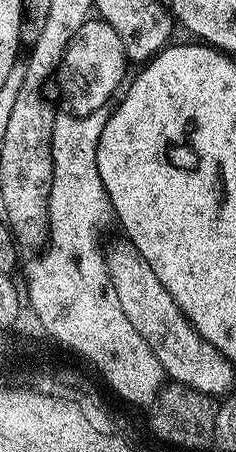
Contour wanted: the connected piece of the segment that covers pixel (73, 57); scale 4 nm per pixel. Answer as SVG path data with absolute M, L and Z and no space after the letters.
M91 18L84 22L84 26L80 26L80 30L76 30L72 42L66 48L61 67L64 70L66 68L62 80L66 83L66 96L70 99L69 111L87 116L107 107L111 103L110 95L114 91L117 93L123 87L127 79L128 61L125 48L116 30L101 18Z

